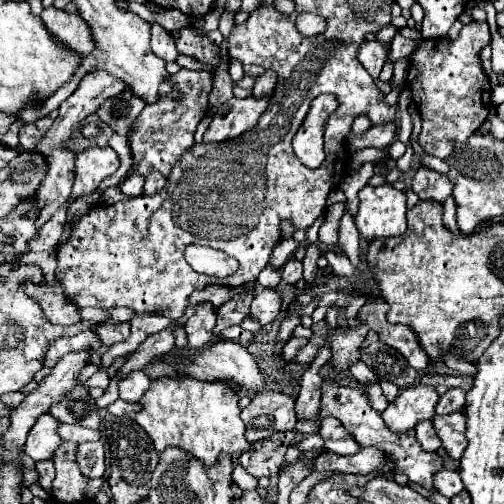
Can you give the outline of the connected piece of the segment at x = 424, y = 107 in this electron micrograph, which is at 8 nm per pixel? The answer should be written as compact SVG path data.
M470 22L462 26L456 40L432 38L422 40L418 48L408 56L410 66L406 74L406 86L412 94L422 116L422 130L418 144L426 154L436 158L448 158L452 154L452 140L464 142L472 132L476 132L488 116L490 110L490 82L482 70L478 52L490 42L490 28L486 22Z

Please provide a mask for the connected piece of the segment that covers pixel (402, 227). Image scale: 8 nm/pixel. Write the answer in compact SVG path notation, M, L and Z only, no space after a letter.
M382 184L382 186L364 186L358 192L360 206L358 214L354 216L354 222L358 226L358 232L366 240L374 238L390 238L390 236L400 236L406 232L406 194L396 190L394 186Z

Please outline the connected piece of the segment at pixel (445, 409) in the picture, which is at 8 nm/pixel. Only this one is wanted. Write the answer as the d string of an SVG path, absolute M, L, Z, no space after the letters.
M450 388L450 392L446 392L444 396L440 396L440 402L436 406L436 414L452 414L464 408L466 404L466 392L460 388Z

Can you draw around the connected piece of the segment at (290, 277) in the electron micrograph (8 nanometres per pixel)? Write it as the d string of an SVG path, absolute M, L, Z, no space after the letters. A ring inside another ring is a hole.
M292 256L292 258L288 258L288 262L282 266L282 280L284 280L286 284L292 284L292 286L294 286L300 278L302 278L302 262Z

